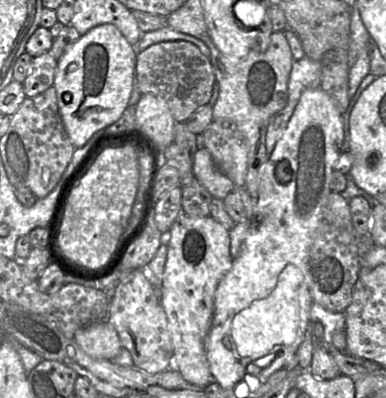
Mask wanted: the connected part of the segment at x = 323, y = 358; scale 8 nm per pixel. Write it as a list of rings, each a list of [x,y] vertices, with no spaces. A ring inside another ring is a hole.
[[[311,322],[309,326],[312,328],[311,340],[313,345],[313,353],[309,371],[318,380],[331,380],[341,375],[336,362],[332,359],[327,351],[328,346],[322,343],[324,329],[321,323]]]

